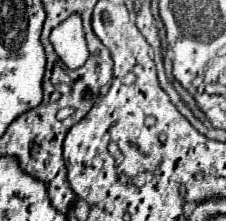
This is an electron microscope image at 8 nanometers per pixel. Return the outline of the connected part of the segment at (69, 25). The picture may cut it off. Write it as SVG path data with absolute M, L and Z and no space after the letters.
M71 16L71 20L59 24L51 32L51 42L69 68L81 68L89 58L81 16Z

